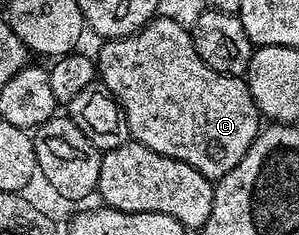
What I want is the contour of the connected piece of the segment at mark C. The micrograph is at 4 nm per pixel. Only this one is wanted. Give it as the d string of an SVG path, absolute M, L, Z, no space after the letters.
M159 16L128 37L108 40L98 54L98 78L124 109L129 135L146 148L174 160L189 162L210 180L224 178L246 156L262 129L262 115L247 81L214 72L198 56L191 33L185 27Z

